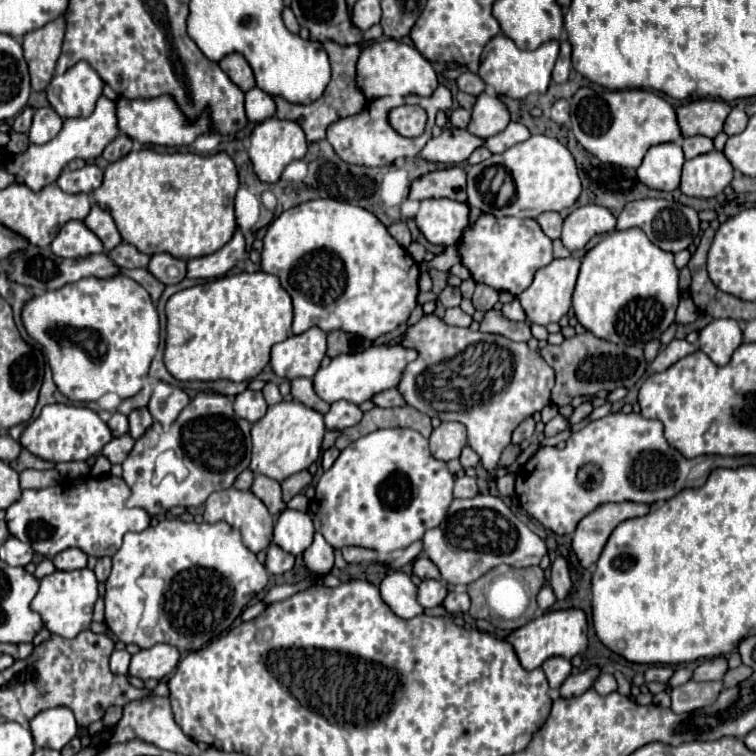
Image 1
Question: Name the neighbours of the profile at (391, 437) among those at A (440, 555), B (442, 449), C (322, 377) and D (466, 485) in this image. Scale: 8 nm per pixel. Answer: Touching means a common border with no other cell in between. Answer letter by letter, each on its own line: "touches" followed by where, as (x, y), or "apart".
A: touches (440, 522)
B: touches (432, 454)
C: apart
D: touches (453, 487)

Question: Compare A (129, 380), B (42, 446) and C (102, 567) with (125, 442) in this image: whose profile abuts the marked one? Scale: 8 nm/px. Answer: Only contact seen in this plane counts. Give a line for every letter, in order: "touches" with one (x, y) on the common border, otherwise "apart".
A: apart
B: touches (105, 444)
C: apart

